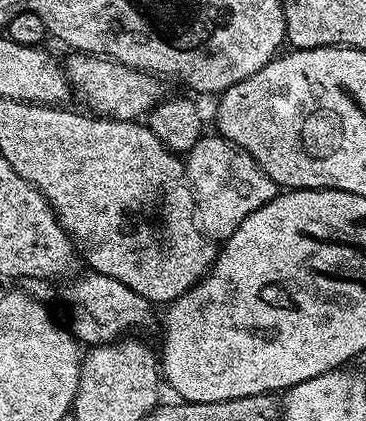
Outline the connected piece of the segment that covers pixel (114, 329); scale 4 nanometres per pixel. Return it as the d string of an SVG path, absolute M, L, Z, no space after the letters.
M92 269L78 279L70 278L61 291L61 299L69 306L68 330L72 331L78 343L96 345L112 343L130 333L141 333L144 327L153 323L154 304L149 303L139 293L127 289L123 281L115 281L115 277L107 277Z

